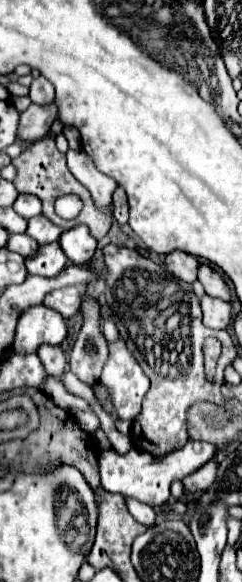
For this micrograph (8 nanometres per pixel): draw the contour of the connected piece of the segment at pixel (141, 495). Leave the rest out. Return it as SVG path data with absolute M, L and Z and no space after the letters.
M189 441L185 447L169 453L167 457L153 457L145 455L143 451L137 451L135 447L119 455L115 451L101 451L99 453L99 467L101 467L101 485L111 493L121 493L125 497L133 497L141 503L151 505L153 509L163 507L171 497L171 483L181 481L187 475L195 473L199 467L203 467L207 461L211 461L217 455L219 447L205 441Z

